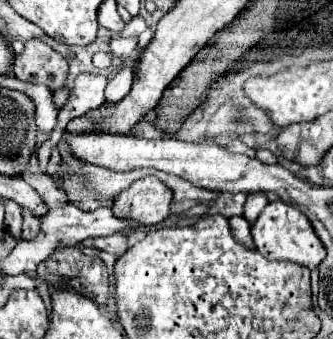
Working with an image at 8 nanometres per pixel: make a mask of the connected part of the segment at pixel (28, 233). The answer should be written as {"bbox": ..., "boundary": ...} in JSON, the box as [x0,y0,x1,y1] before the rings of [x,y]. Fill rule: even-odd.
{"bbox":[23,210,39,240],"boundary":[[[23,210],[23,240],[35,240],[37,232],[39,232],[39,220],[29,210]]]}

